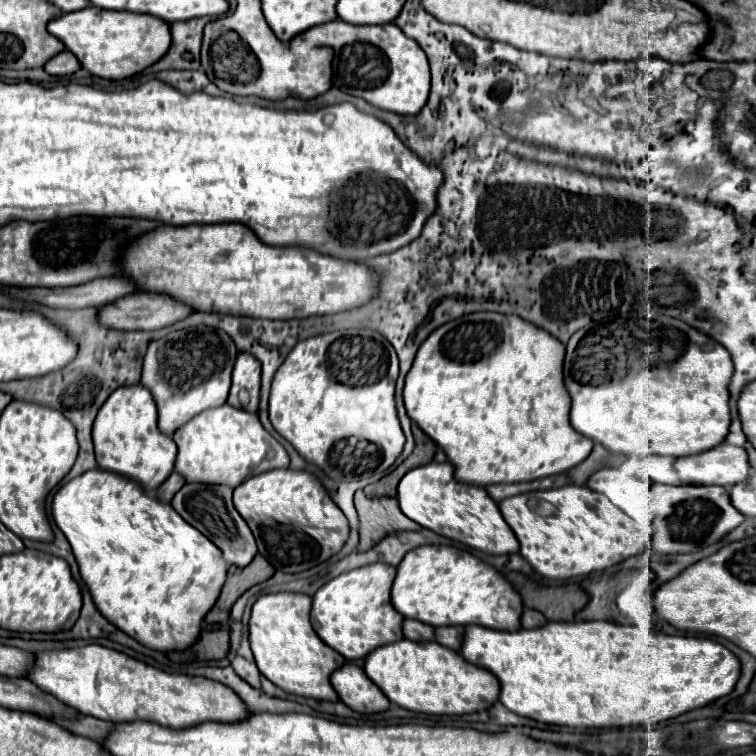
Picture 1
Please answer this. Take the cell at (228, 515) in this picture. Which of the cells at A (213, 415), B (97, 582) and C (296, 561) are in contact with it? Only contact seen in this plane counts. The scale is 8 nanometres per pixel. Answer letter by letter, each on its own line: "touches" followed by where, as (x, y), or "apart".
A: touches (210, 483)
B: touches (200, 533)
C: touches (244, 520)

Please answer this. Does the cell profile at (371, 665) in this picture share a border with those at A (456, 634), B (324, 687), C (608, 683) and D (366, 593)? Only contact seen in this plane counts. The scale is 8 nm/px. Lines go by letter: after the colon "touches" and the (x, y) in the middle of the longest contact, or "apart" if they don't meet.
A: touches (446, 646)
B: apart
C: touches (483, 668)
D: touches (383, 645)

